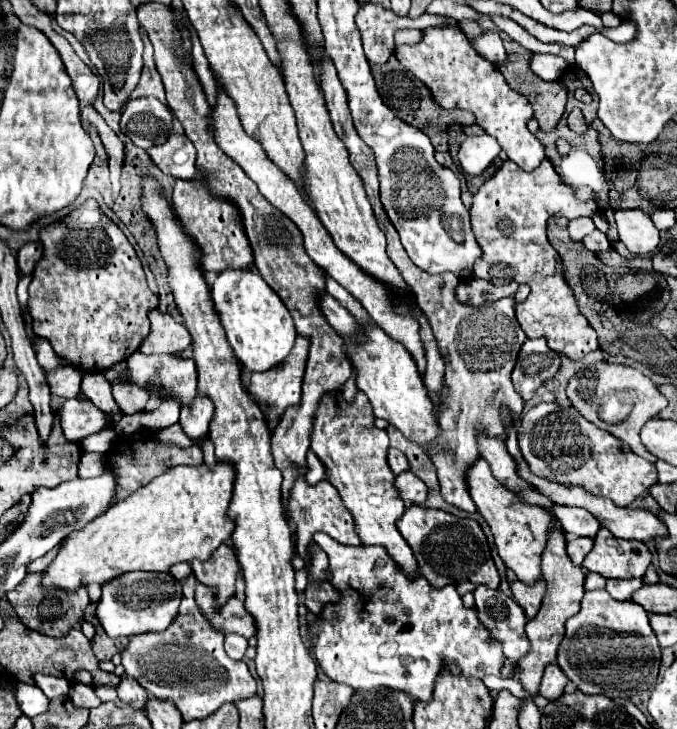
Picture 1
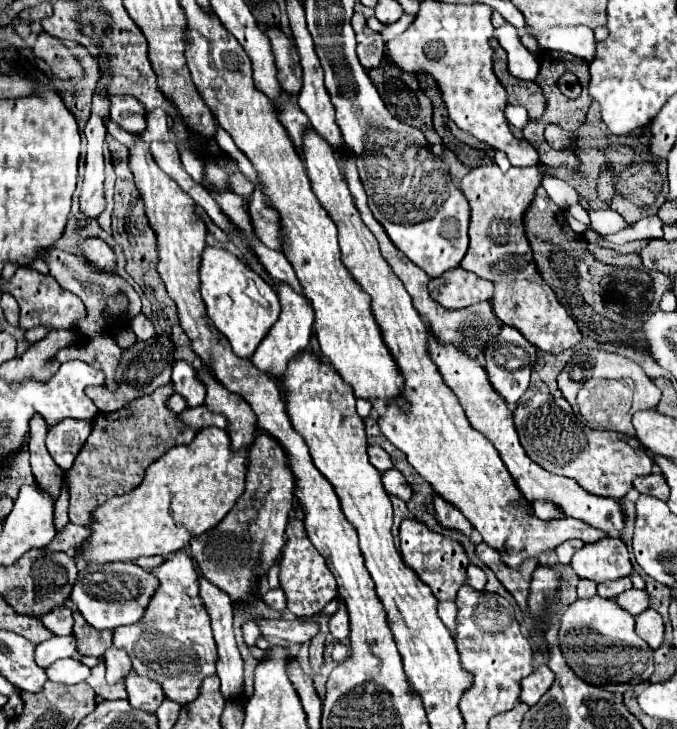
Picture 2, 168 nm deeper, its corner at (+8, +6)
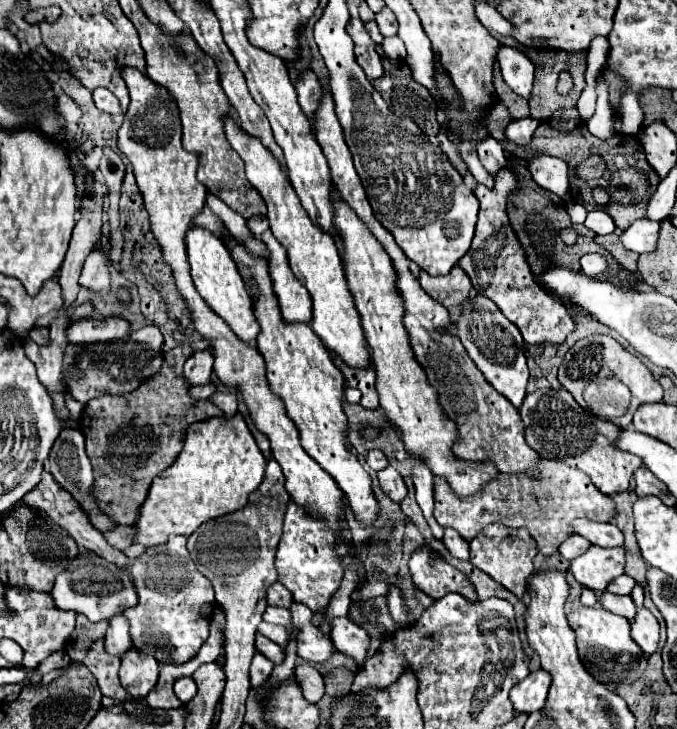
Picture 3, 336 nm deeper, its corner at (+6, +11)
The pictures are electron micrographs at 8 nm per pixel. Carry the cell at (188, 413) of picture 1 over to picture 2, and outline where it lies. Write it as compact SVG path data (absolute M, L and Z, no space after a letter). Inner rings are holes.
M177 361L173 365L173 375L171 375L175 393L183 395L189 403L189 407L199 407L205 401L205 385L199 381L197 371L193 365L187 361Z

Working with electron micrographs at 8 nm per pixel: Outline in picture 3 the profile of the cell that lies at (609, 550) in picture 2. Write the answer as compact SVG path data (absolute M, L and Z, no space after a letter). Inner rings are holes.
M589 546L585 554L571 560L571 572L575 580L595 592L603 592L611 580L625 570L625 548L601 548Z

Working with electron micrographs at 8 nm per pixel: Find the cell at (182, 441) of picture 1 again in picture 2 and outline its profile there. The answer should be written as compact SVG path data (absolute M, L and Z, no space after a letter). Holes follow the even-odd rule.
M203 405L201 407L189 407L189 409L185 409L179 415L179 419L183 419L195 431L201 431L201 429L211 427L211 425L225 429L225 425L227 425L227 421L225 421L225 417L221 417L221 413L213 413L213 411L205 409Z

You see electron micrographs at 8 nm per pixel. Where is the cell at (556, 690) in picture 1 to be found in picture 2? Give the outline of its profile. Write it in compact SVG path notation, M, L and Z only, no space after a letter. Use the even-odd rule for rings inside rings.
M539 665L529 677L525 677L525 681L521 681L519 701L527 703L529 707L535 705L547 693L547 689L553 685L553 679L555 679L555 675L551 673L551 669L547 665Z

